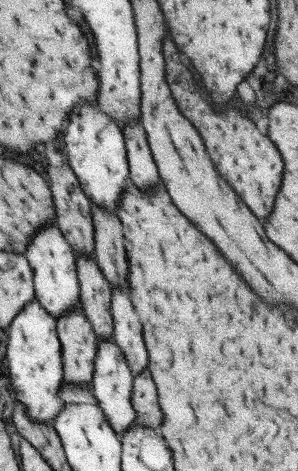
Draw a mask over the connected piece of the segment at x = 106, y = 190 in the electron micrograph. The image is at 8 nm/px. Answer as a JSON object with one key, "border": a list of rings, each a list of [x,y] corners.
{"border":[[[80,104],[74,108],[64,134],[68,163],[89,201],[108,212],[115,212],[129,180],[129,164],[123,131],[98,106]]]}

